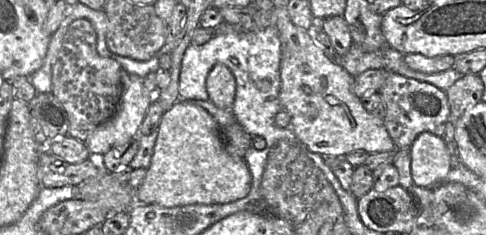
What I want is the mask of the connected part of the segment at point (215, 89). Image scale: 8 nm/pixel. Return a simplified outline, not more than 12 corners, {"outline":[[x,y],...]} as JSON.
{"outline":[[219,63],[210,70],[206,90],[215,106],[231,110],[236,81]]}

